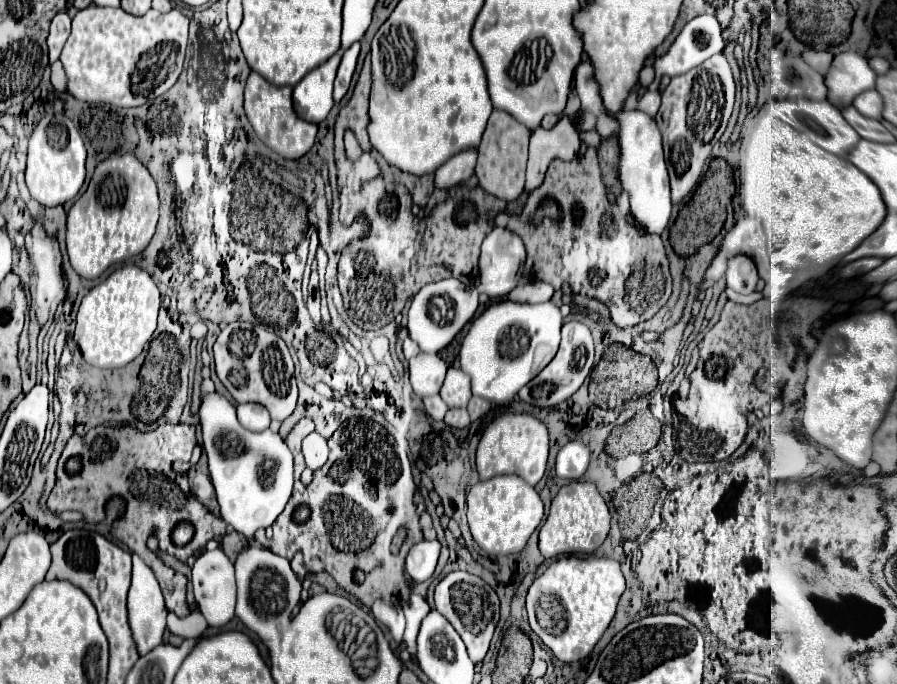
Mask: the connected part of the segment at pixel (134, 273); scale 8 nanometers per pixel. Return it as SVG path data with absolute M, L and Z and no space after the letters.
M132 264L122 266L84 296L76 316L74 342L92 366L122 368L144 350L144 344L150 342L152 332L156 330L158 308L160 292L150 274Z

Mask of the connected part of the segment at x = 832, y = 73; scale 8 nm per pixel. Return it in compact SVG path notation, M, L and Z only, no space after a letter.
M842 52L834 56L830 70L824 74L828 102L836 108L846 108L860 92L874 88L874 80L876 74L870 70L866 56Z

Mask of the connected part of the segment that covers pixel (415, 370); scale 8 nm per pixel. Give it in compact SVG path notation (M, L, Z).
M418 354L410 358L410 384L420 398L440 392L448 364L438 354Z

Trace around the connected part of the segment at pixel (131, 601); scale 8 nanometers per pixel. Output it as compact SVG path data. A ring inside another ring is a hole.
M132 552L132 586L128 592L128 622L140 654L148 654L152 648L156 648L162 642L167 614L168 610L164 606L164 598L154 572L136 552Z

